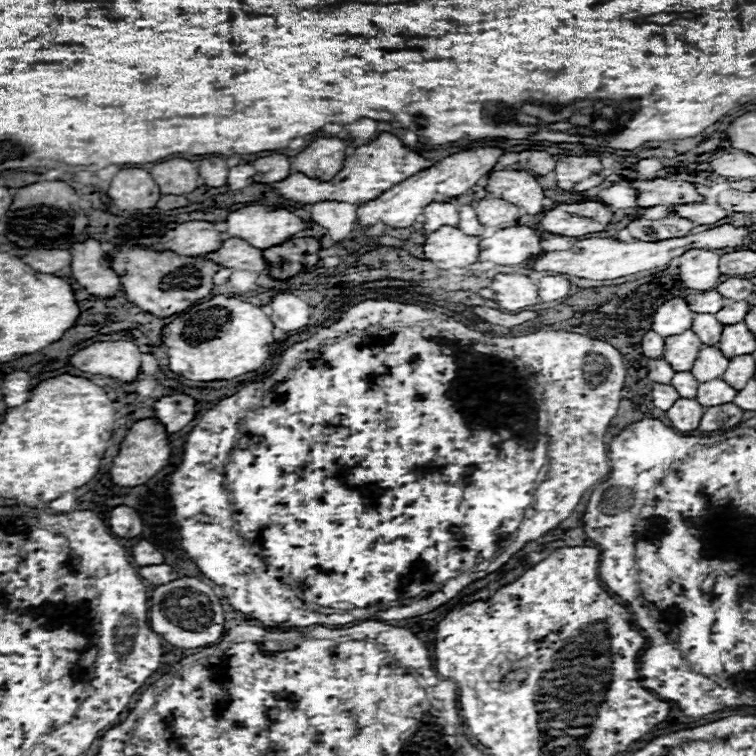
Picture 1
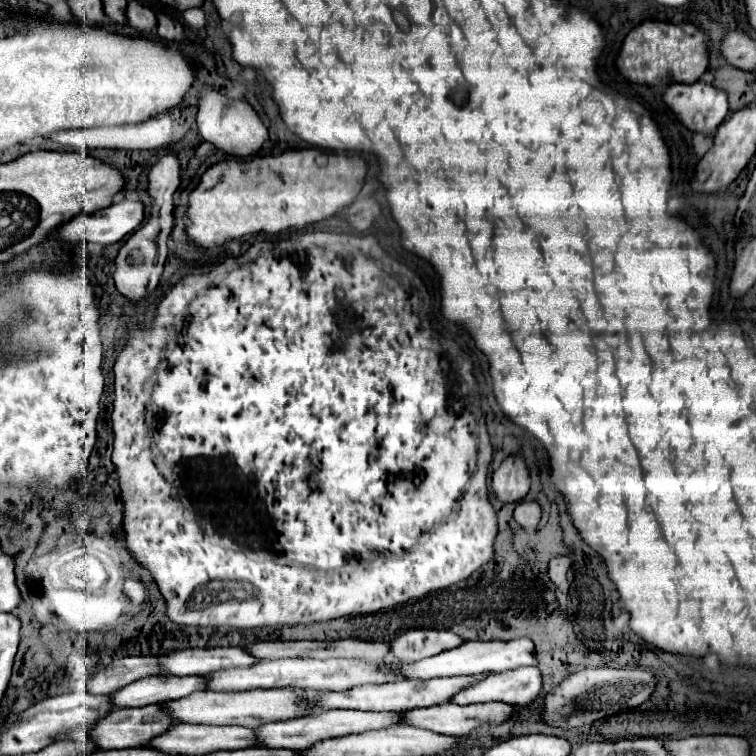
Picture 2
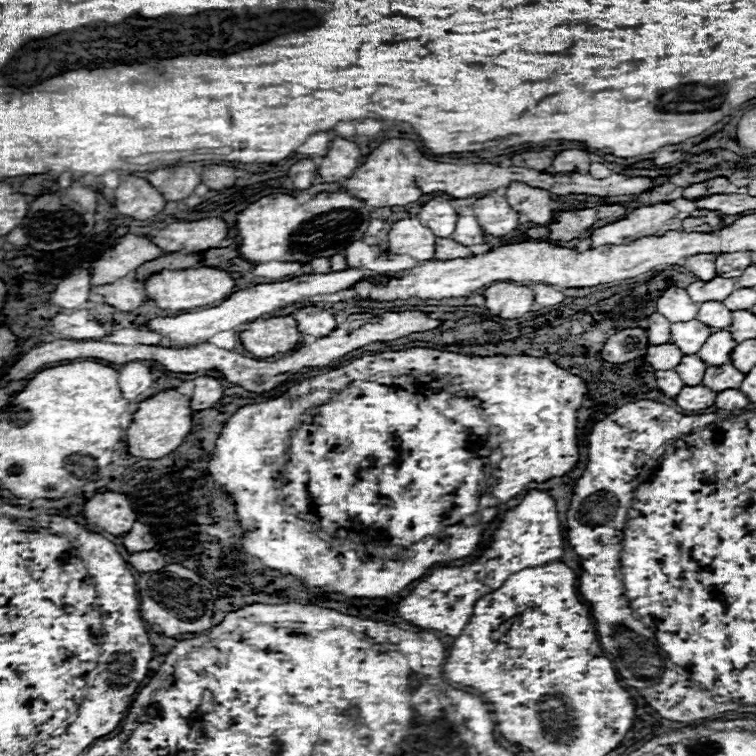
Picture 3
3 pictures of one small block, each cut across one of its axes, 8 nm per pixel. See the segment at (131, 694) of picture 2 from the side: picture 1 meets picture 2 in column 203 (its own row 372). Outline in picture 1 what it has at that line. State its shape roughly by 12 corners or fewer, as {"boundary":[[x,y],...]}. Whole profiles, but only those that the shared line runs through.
{"boundary":[[676,372],[670,384],[682,398],[696,398],[692,372]]}

